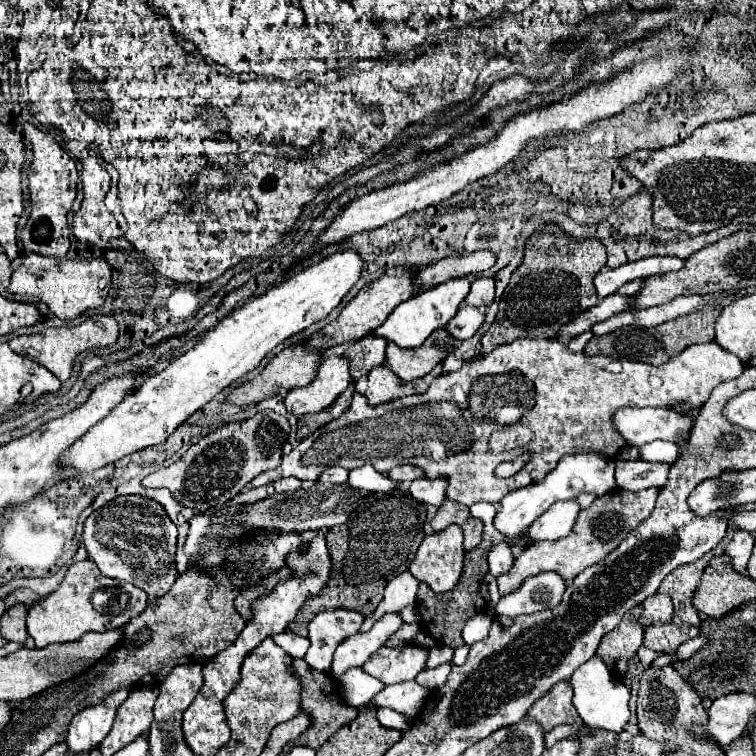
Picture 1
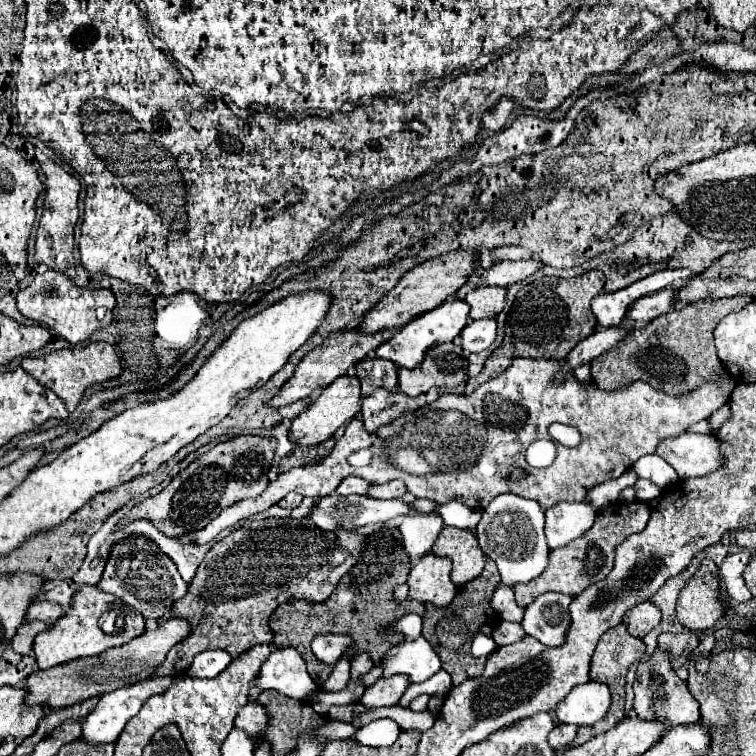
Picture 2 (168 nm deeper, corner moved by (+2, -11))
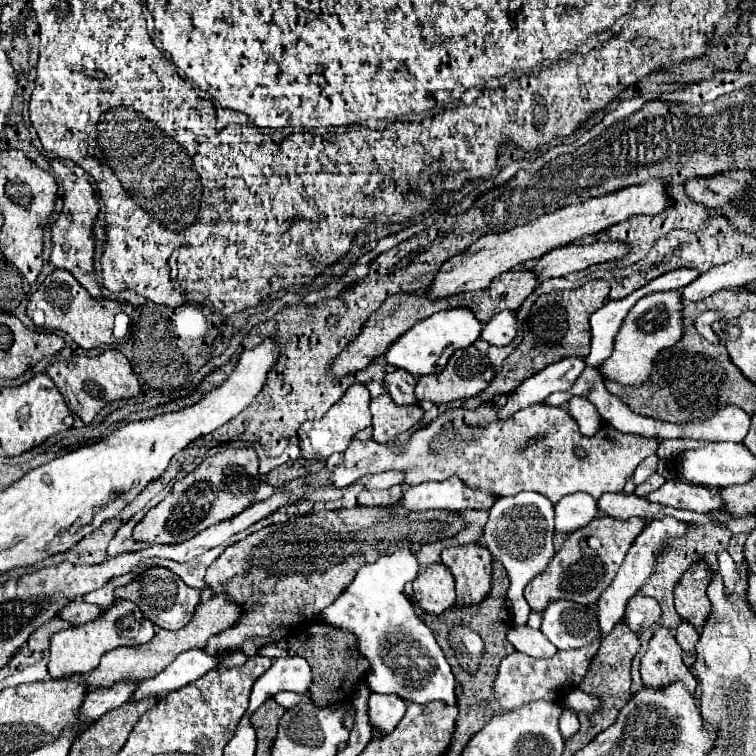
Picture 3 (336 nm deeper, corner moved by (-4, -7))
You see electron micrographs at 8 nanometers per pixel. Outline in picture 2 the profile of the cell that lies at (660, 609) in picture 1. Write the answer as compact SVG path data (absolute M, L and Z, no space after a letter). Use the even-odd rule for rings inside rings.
M638 603L638 607L630 609L626 613L626 625L628 633L634 637L644 637L648 631L652 631L660 623L660 611L654 607L654 603Z

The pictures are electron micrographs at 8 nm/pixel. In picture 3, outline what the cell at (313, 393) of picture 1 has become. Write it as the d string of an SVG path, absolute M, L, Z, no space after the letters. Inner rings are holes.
M356 383L356 385L348 387L344 397L336 405L332 405L322 419L302 423L298 429L298 439L300 439L300 451L302 451L304 459L326 459L336 451L344 451L348 447L348 443L352 441L352 437L360 429L366 429L370 425L368 403L370 403L368 389L360 383Z

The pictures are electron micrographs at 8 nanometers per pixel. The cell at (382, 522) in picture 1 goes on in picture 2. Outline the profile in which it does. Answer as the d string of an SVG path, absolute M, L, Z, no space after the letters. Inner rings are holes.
M380 531L380 533L368 535L368 541L370 543L366 547L364 559L358 563L358 567L354 565L352 571L348 571L346 577L340 579L338 587L334 589L334 595L330 595L328 601L312 605L308 601L292 599L290 603L282 603L270 617L270 627L274 631L272 643L278 649L294 647L302 655L302 659L306 661L308 673L314 679L314 683L318 685L318 689L322 689L322 685L328 679L328 675L332 673L334 665L326 665L322 661L316 661L316 655L310 651L310 643L316 635L320 635L320 633L350 635L352 645L350 645L348 651L352 653L352 657L366 651L370 655L370 659L374 659L374 667L376 667L382 661L382 651L386 651L386 649L404 639L402 633L392 635L392 638L384 637L382 635L384 626L396 623L406 613L416 613L416 615L422 617L424 611L426 611L426 607L418 601L412 601L412 599L396 601L392 597L396 585L406 583L408 571L410 571L410 565L402 565L400 533Z

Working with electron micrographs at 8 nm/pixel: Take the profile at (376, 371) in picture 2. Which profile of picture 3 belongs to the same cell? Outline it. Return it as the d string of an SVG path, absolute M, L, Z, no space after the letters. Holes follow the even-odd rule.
M394 369L384 375L384 391L390 393L394 403L402 403L402 405L418 403L414 397L414 385L416 379L404 369Z

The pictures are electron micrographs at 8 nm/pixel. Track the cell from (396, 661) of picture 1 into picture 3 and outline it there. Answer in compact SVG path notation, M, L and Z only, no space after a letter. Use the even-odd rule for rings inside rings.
M372 693L370 695L370 719L372 725L378 727L384 733L394 731L396 723L404 717L406 713L406 701L398 695L380 695Z

